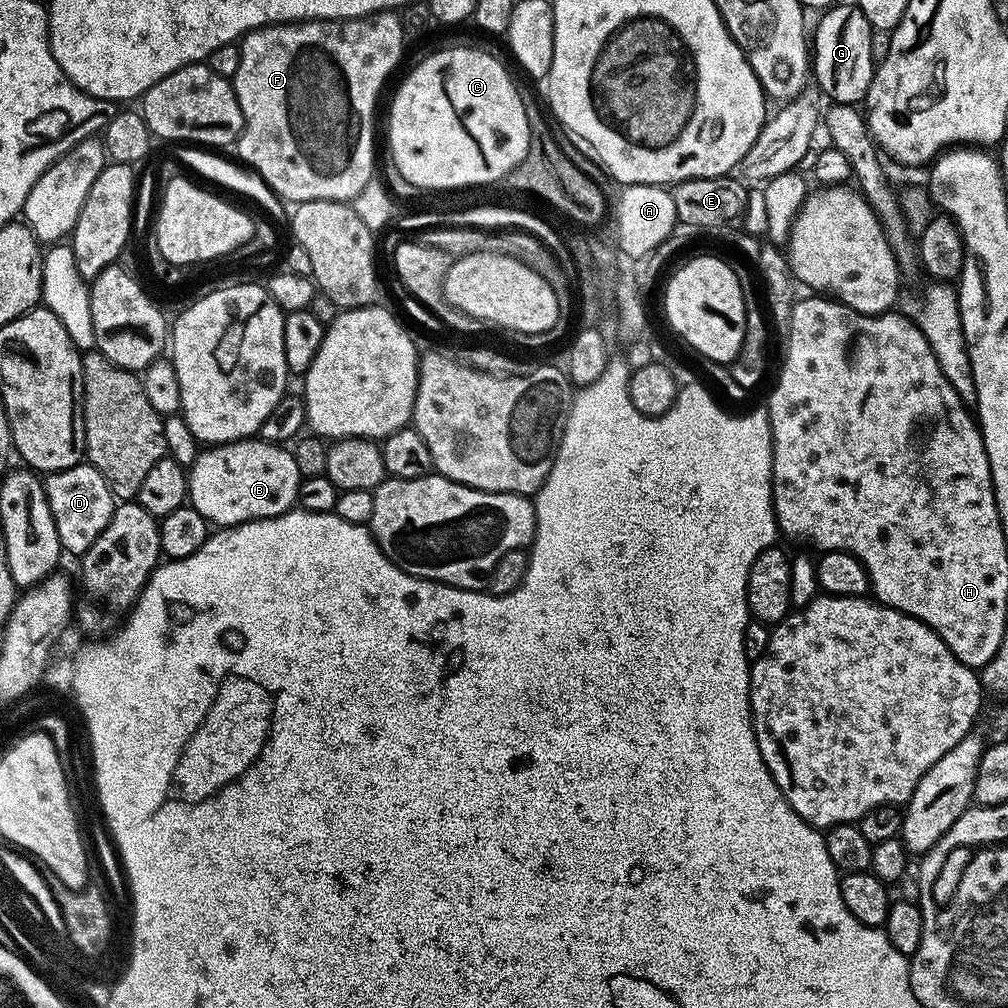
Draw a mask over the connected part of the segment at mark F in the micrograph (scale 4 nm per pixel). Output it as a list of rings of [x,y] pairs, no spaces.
[[[395,11],[373,12],[357,20],[302,20],[299,22],[277,22],[252,32],[244,33],[239,41],[240,61],[238,74],[231,77],[232,89],[236,91],[238,106],[242,106],[244,129],[234,145],[234,151],[249,164],[247,167],[263,180],[277,196],[285,201],[338,200],[352,202],[359,192],[373,179],[372,172],[372,119],[376,116],[376,99],[388,80],[388,75],[400,64],[404,56],[404,37],[401,17]]]

